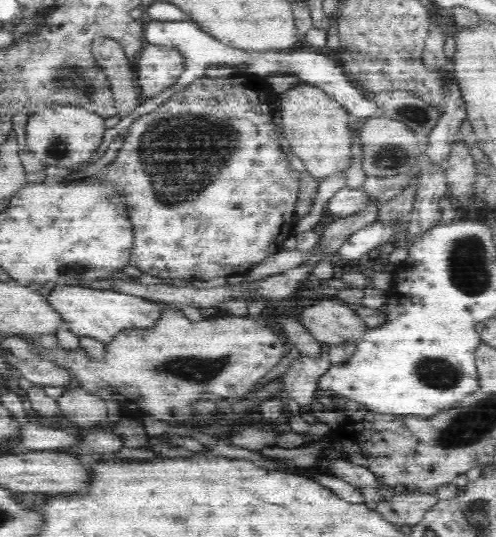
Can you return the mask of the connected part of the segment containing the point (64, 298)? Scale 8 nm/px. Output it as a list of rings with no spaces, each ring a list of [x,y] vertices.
[[[81,284],[57,286],[46,299],[49,306],[58,313],[64,327],[78,336],[100,339],[103,343],[122,328],[149,328],[158,319],[159,310],[155,303],[141,297],[134,297],[116,290],[93,289]]]

